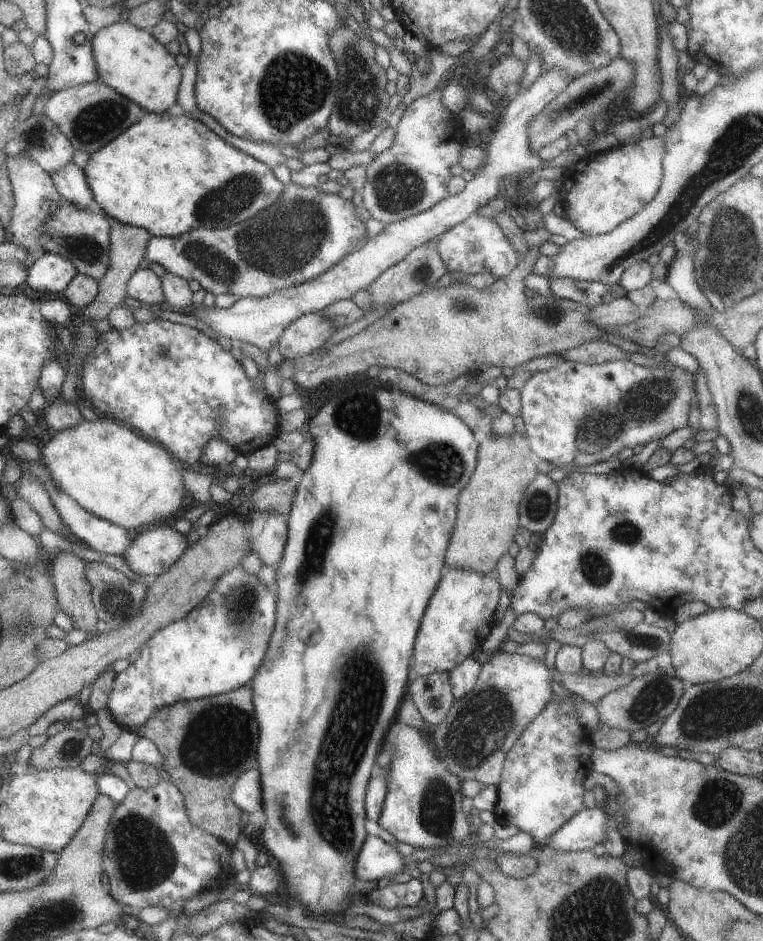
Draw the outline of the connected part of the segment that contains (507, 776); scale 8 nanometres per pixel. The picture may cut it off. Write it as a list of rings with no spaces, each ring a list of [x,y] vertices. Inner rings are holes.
[[[569,692],[568,697],[565,700],[559,700],[553,694],[551,699],[547,702],[544,710],[532,719],[532,722],[526,727],[526,730],[520,735],[520,738],[514,743],[514,746],[508,751],[506,760],[503,764],[503,771],[501,772],[501,779],[497,784],[498,800],[494,807],[493,814],[496,820],[500,823],[514,824],[520,831],[527,832],[532,835],[534,846],[538,847],[544,845],[550,838],[550,835],[557,829],[560,828],[565,822],[568,822],[576,813],[583,810],[583,796],[584,796],[584,785],[582,783],[585,779],[589,779],[591,776],[591,754],[593,753],[593,746],[591,744],[591,734],[587,729],[580,725],[577,715],[574,714],[573,703],[574,698]]]

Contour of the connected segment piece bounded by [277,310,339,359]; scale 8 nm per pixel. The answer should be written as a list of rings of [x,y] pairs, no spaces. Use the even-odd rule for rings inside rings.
[[[320,311],[293,320],[277,340],[284,359],[293,359],[320,349],[339,329]]]

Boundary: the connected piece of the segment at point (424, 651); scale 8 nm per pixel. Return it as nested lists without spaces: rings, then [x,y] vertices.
[[[446,566],[436,585],[435,593],[428,601],[410,655],[410,672],[418,678],[433,672],[450,672],[458,663],[464,662],[490,635],[495,625],[495,612],[503,586],[498,582],[497,570],[486,574],[476,571],[455,569]]]

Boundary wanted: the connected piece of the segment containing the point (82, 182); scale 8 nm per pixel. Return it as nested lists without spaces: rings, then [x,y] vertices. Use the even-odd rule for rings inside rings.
[[[72,161],[53,172],[51,179],[61,196],[60,204],[73,204],[82,209],[88,209],[90,204],[94,204],[84,171]]]

